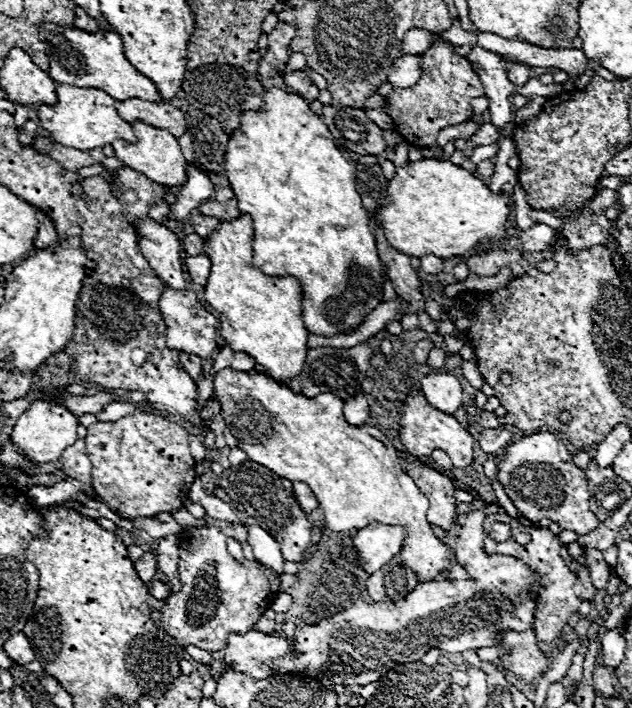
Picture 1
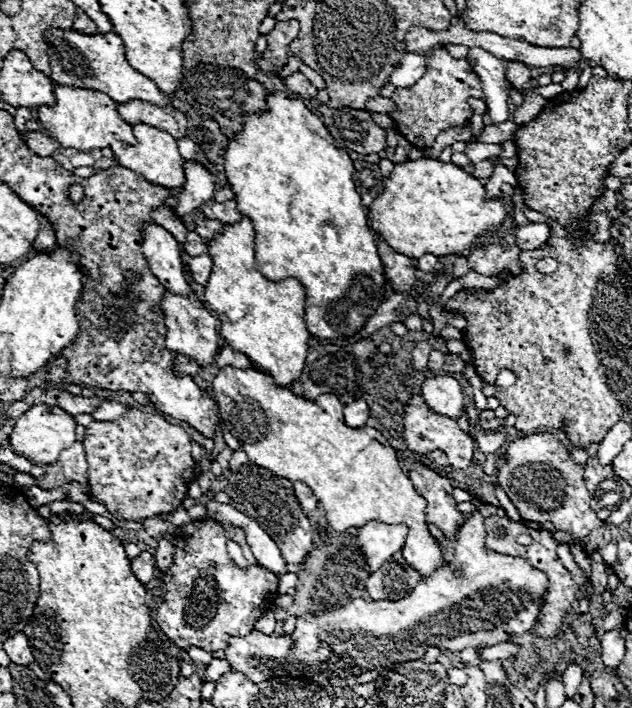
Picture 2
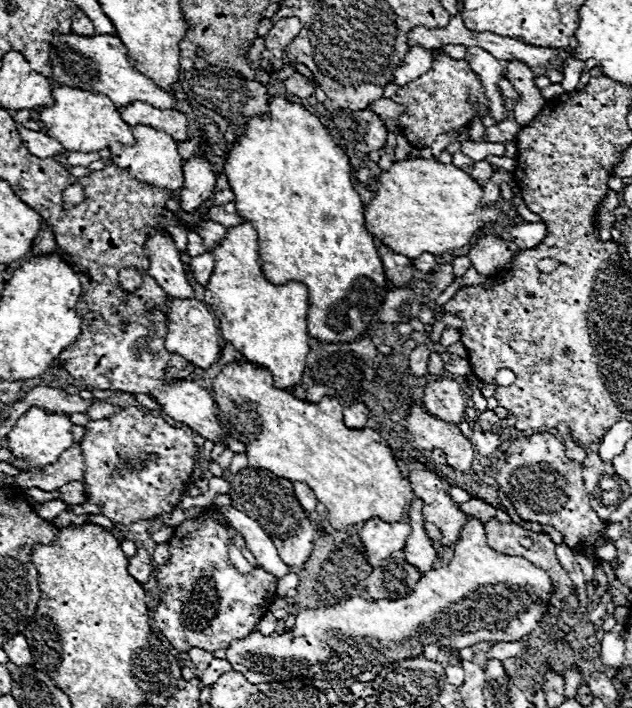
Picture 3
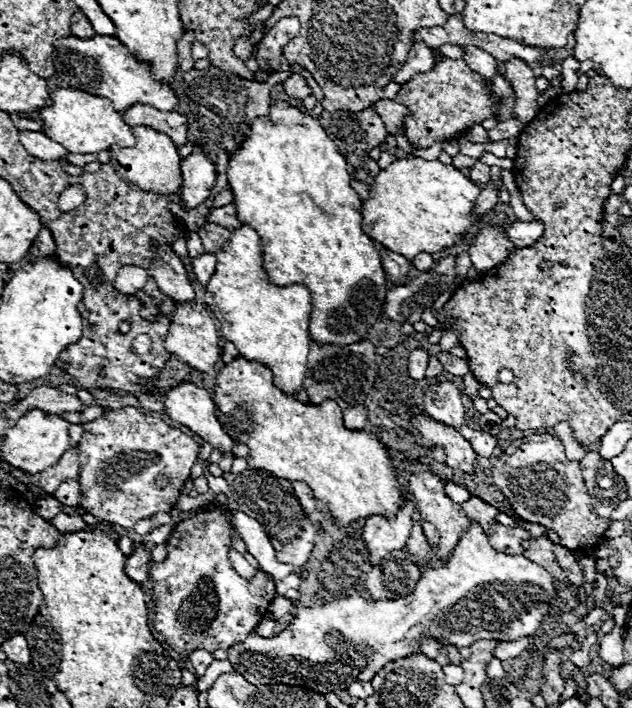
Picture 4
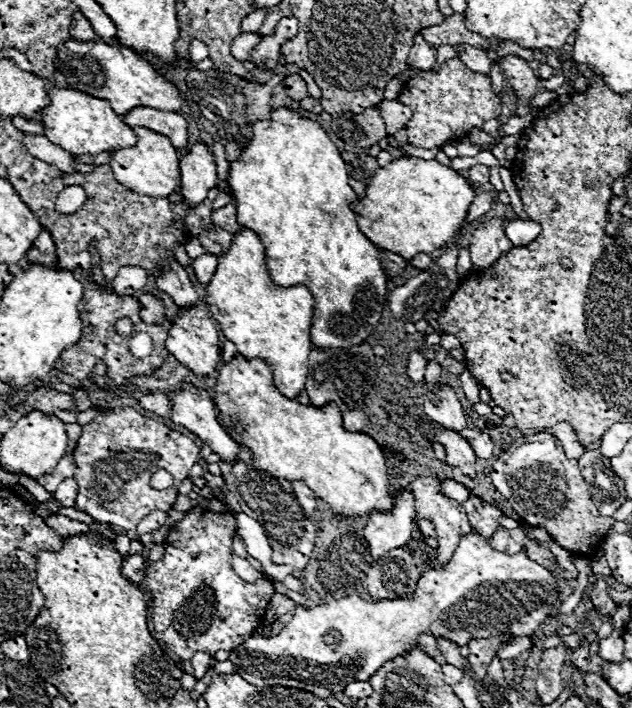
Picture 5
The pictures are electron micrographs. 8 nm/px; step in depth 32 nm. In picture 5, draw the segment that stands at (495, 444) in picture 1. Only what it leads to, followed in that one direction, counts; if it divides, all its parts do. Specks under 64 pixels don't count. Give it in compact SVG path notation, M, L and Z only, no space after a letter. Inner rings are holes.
M464 428L460 434L470 442L470 446L474 448L478 458L490 460L492 450L494 450L494 442L492 442L492 438L488 434L484 434L480 430L472 430L472 428Z

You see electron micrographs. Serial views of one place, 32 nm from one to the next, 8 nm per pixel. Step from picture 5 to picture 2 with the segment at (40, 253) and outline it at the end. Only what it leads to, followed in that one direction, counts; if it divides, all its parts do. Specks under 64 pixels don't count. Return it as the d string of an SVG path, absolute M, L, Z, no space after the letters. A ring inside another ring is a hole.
M38 214L38 220L42 220L42 228L40 228L40 232L38 232L38 236L36 236L36 240L33 242L33 249L36 252L44 252L44 250L54 248L56 232L54 232L52 224L42 214Z

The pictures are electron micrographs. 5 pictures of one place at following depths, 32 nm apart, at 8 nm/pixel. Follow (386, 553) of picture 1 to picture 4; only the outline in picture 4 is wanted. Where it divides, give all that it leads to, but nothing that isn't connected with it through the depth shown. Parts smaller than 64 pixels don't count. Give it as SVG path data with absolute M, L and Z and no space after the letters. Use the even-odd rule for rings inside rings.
M406 502L394 520L372 516L362 528L362 540L370 552L370 562L378 566L390 552L402 550L412 532L414 504Z

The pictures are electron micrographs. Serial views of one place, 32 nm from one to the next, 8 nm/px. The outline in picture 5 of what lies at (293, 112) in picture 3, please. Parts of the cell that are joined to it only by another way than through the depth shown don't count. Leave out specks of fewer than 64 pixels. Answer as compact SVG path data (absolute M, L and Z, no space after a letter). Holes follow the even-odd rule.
M286 106L272 110L270 120L256 120L242 156L228 168L228 186L238 208L238 224L254 230L264 244L272 282L278 286L302 284L312 292L312 344L318 348L348 348L366 342L386 306L386 274L378 248L360 232L358 214L350 208L358 196L348 184L346 162L320 124Z

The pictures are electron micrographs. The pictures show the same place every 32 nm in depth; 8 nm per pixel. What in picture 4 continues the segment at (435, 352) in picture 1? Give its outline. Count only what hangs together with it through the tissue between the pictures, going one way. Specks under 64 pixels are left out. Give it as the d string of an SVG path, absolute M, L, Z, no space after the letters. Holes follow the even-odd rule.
M430 356L430 360L428 360L428 368L426 368L426 378L440 378L444 374L444 368L442 368L442 364L440 364L440 360L438 360L438 356Z

